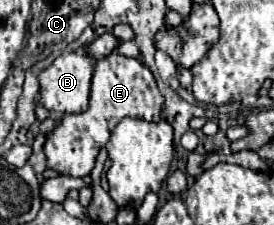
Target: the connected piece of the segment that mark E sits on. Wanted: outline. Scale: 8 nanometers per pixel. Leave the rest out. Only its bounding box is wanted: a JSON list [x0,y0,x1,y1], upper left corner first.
[43,52,163,178]

